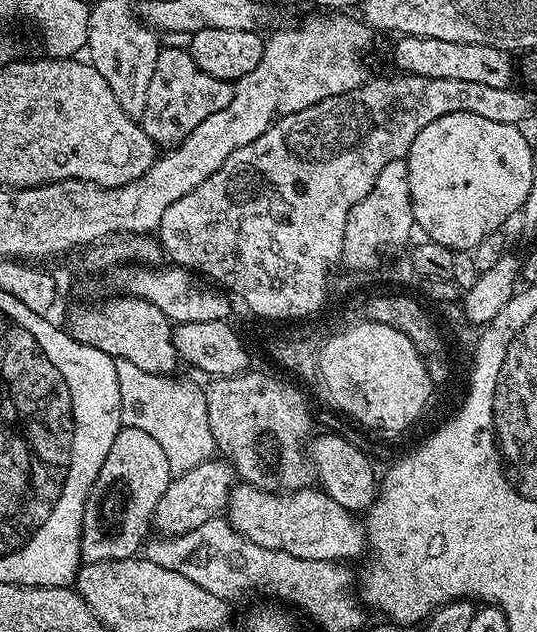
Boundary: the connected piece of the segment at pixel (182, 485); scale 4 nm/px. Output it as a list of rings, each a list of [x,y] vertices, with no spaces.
[[[209,460],[202,462],[178,477],[171,477],[160,504],[156,504],[152,526],[159,535],[174,538],[177,534],[187,534],[198,530],[200,524],[219,517],[225,511],[230,500],[230,491],[236,485],[233,466],[226,460]]]

